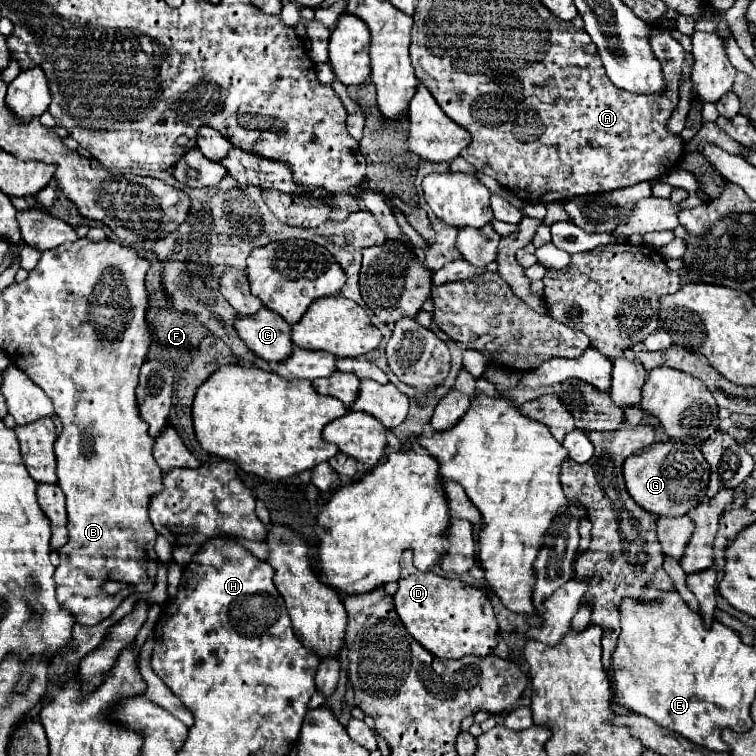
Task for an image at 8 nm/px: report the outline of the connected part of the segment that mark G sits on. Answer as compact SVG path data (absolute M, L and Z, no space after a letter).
M654 442L624 462L624 480L628 494L656 516L684 516L688 510L706 500L710 466L700 446L686 442Z

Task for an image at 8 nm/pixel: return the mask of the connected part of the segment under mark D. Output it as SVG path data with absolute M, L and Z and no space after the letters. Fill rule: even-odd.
M408 550L402 554L400 566L402 572L398 580L398 590L394 594L394 606L414 640L418 640L428 652L438 658L492 654L492 650L496 648L498 622L494 618L490 600L480 588L466 586L458 578L442 578L434 572L418 572Z

